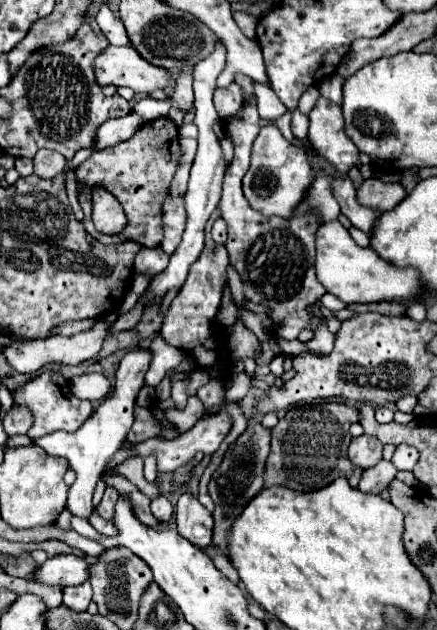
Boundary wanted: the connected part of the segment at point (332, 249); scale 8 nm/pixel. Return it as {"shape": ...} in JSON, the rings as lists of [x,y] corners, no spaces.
{"shape":[[[340,221],[322,223],[316,231],[316,277],[324,289],[344,303],[380,303],[416,299],[420,277],[414,269],[396,269],[382,261],[370,247],[360,247]]]}

